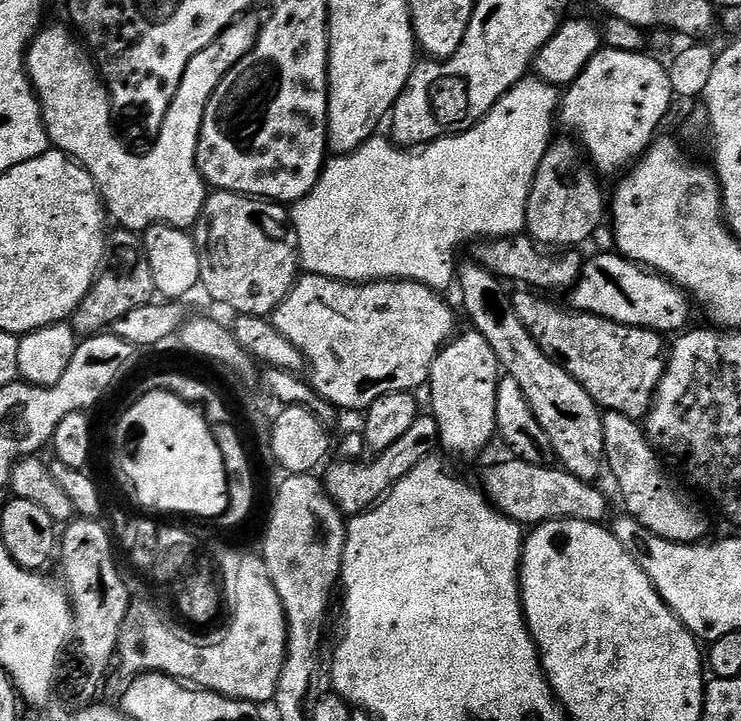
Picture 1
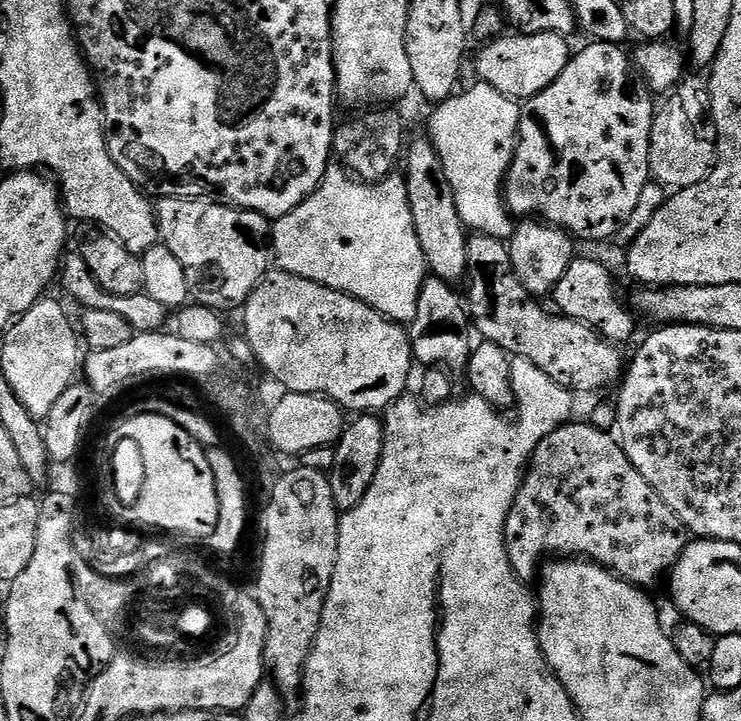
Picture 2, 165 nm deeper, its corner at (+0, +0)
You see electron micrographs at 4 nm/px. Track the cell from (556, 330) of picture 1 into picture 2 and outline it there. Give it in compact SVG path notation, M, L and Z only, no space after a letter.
M472 234L468 237L466 246L468 262L468 296L466 292L466 307L472 317L475 331L480 332L485 341L489 344L497 344L502 351L508 353L512 358L523 358L534 362L538 370L546 370L554 382L558 382L563 388L568 389L573 394L579 392L596 392L599 388L604 388L607 384L615 385L621 379L626 368L626 360L620 357L620 352L615 343L607 336L601 334L591 324L583 324L569 316L561 316L555 311L543 308L541 301L535 296L531 296L522 286L522 282L517 278L516 271L512 268L508 245L505 241L493 236L482 236Z

